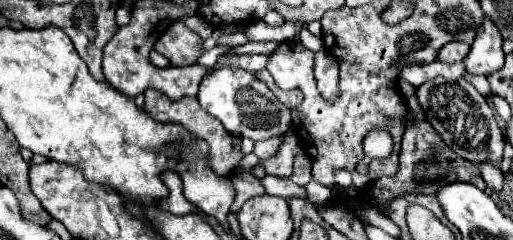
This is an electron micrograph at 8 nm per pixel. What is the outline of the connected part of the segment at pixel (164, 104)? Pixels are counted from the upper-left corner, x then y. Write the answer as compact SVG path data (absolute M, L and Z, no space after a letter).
M148 88L144 92L144 96L146 96L144 110L148 112L148 116L156 118L158 122L176 122L176 124L182 124L192 134L196 134L198 138L202 138L202 140L208 142L208 146L210 146L210 164L212 164L212 168L214 168L216 174L230 176L238 168L240 160L244 158L244 154L240 150L240 138L238 136L232 136L230 132L226 132L224 126L220 124L220 120L212 118L208 112L204 112L200 108L200 104L198 104L196 98L182 98L180 102L172 102L166 94L162 94L162 92L154 90L154 88Z

